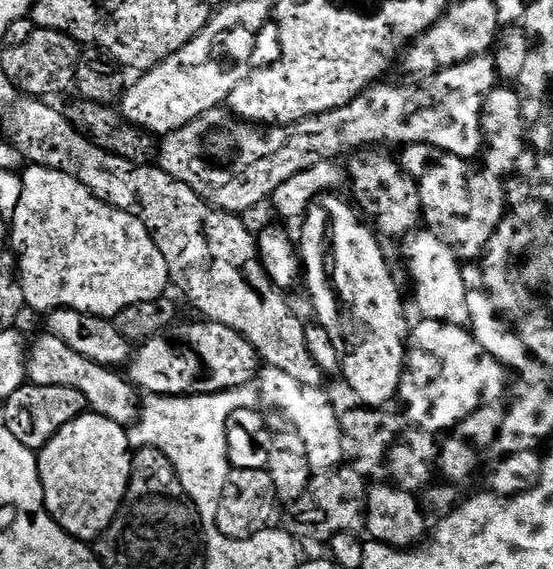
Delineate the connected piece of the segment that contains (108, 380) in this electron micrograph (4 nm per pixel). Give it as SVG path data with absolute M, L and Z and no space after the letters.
M43 332L34 342L32 339L25 360L25 376L32 385L75 388L75 392L83 392L86 405L92 413L129 426L136 422L137 415L140 413L139 394L136 387L124 375L119 376L117 373L119 372L110 367L81 356L59 336L50 332Z

